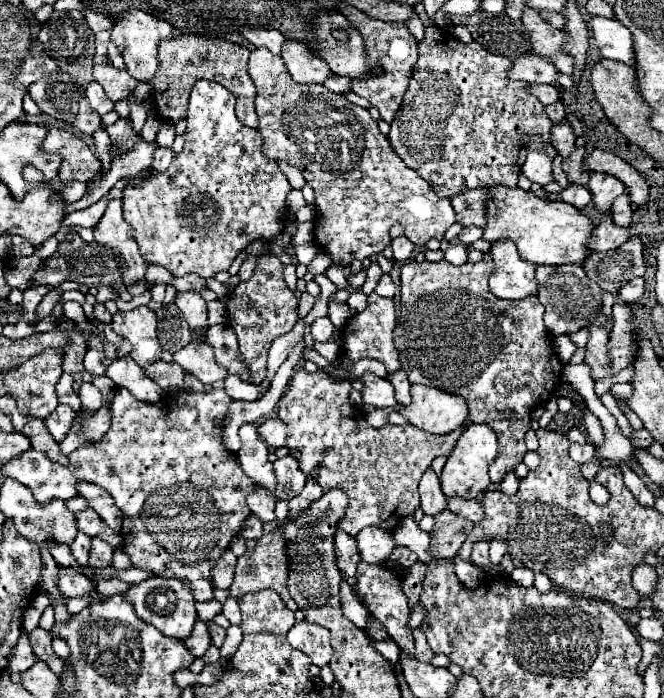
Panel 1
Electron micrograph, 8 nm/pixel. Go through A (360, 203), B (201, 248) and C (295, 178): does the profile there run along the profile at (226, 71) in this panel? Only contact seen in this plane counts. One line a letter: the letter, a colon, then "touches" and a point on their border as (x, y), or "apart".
A: touches (254, 90)
B: touches (228, 90)
C: apart

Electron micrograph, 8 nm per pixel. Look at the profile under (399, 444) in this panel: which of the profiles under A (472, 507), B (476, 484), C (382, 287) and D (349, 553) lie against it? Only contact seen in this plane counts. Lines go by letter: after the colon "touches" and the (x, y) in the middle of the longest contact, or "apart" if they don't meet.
A: apart
B: touches (457, 439)
C: apart
D: touches (346, 533)

